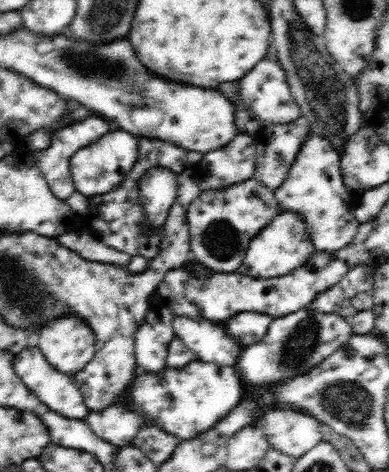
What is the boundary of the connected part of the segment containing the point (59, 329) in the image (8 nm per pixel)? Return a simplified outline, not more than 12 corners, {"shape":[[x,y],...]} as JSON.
{"shape":[[74,316],[41,328],[35,344],[71,378],[93,358],[95,337]]}

